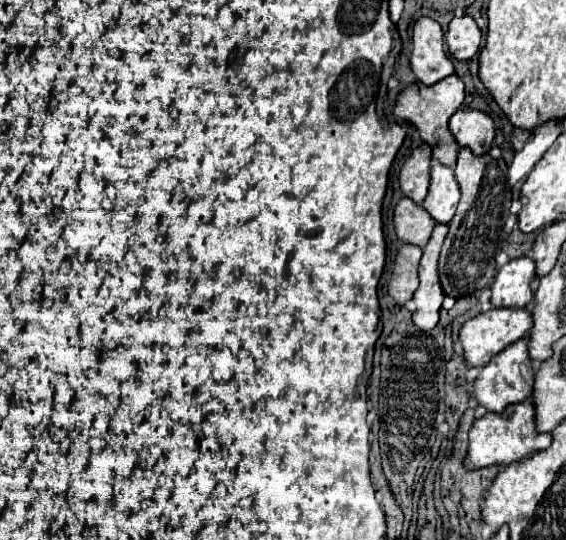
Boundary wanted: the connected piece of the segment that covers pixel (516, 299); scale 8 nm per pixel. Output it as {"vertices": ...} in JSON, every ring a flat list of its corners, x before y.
{"vertices":[[528,256,514,258,498,268,494,284,490,286,490,302,494,308,526,308,532,302,534,260]]}

